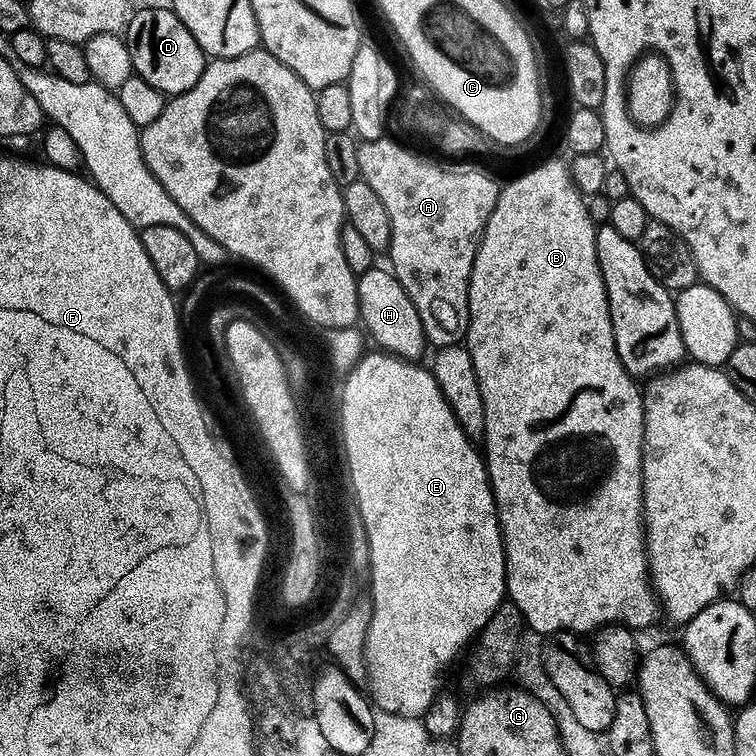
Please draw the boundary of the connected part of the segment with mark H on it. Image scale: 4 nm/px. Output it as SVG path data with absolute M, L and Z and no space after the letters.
M373 266L370 270L359 273L356 285L362 328L370 337L371 343L373 340L376 343L373 345L379 346L383 351L391 352L394 356L400 356L403 360L419 361L424 348L426 349L422 318L418 318L418 310L414 310L410 294L402 290L394 273L387 267Z

